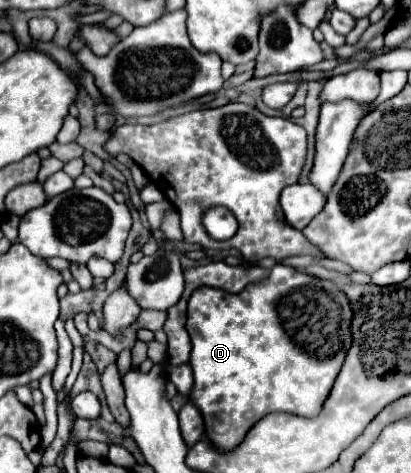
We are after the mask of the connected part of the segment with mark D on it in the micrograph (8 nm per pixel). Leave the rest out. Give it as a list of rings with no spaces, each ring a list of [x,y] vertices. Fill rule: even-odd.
[[[275,264],[265,280],[247,284],[245,290],[239,294],[225,294],[223,290],[203,286],[203,288],[197,288],[193,296],[189,298],[187,332],[193,342],[189,364],[193,368],[193,380],[195,380],[189,400],[199,408],[201,416],[205,418],[203,420],[205,436],[217,450],[233,452],[245,440],[253,424],[257,424],[269,412],[291,412],[297,416],[311,418],[321,410],[341,370],[345,352],[337,352],[333,358],[327,358],[327,360],[319,360],[305,354],[305,350],[289,342],[289,334],[285,334],[275,310],[277,298],[281,298],[283,294],[289,294],[289,290],[295,290],[297,286],[309,286],[309,284],[321,286],[321,280],[309,274],[303,274],[295,268]]]

